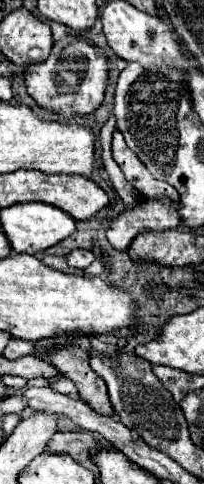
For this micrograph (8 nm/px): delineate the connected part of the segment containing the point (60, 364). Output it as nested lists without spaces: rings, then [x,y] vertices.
[[[69,346],[63,350],[53,350],[53,354],[49,354],[49,362],[69,380],[73,380],[73,384],[79,390],[81,400],[91,406],[97,414],[103,416],[115,416],[115,410],[111,406],[109,394],[105,390],[105,382],[103,378],[99,378],[91,366],[89,366],[89,354],[85,350],[81,350],[79,346]]]

